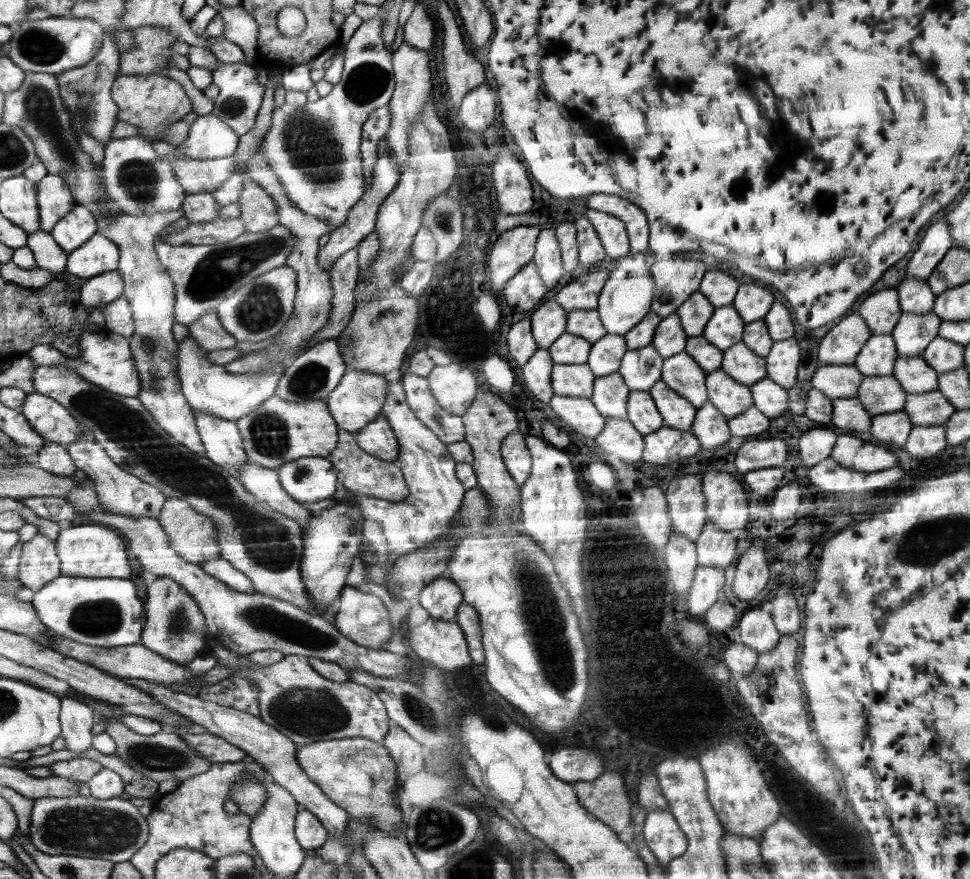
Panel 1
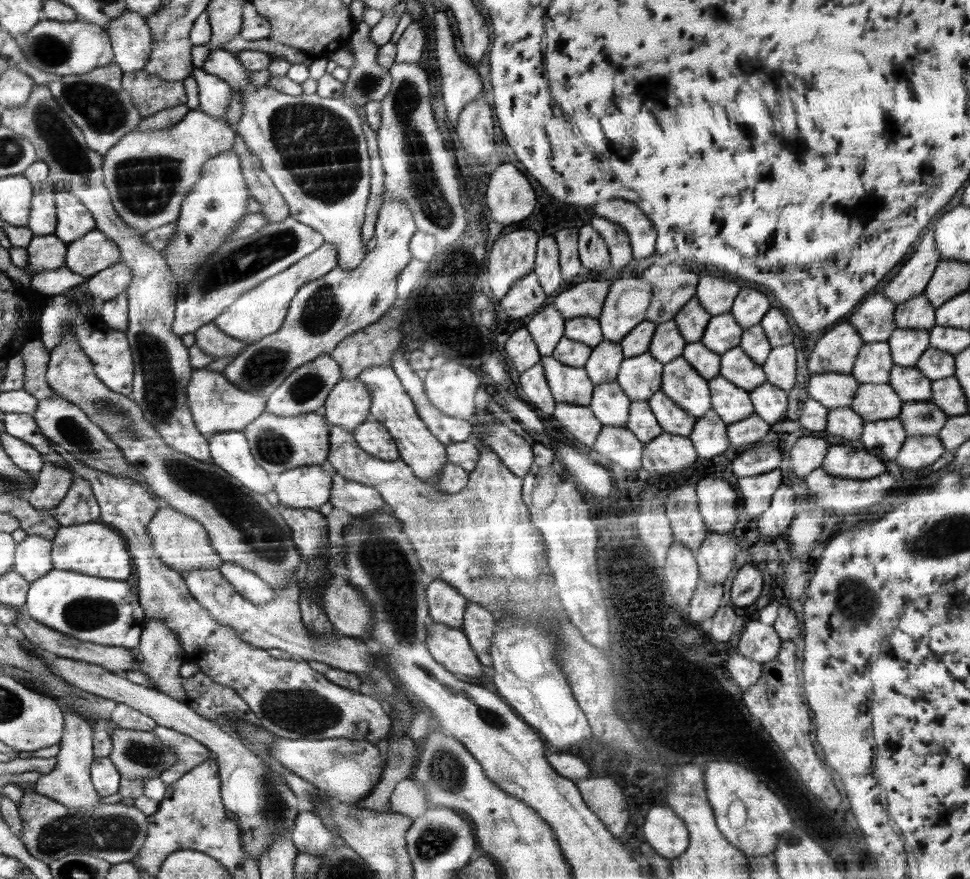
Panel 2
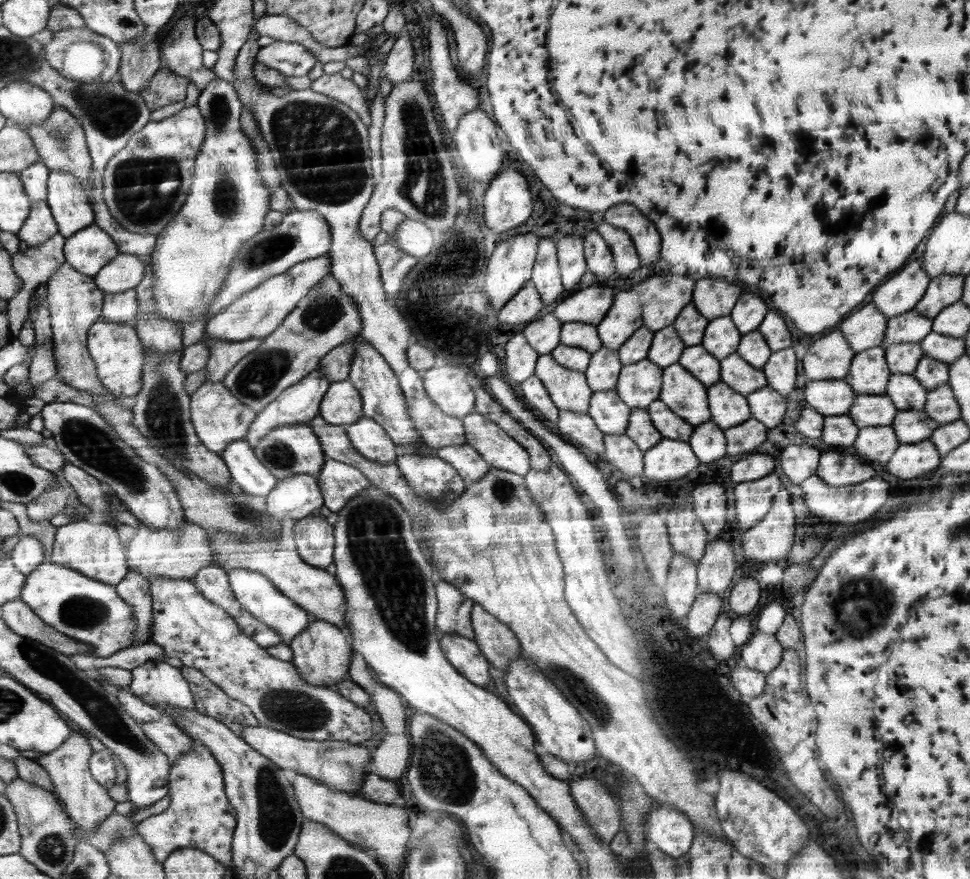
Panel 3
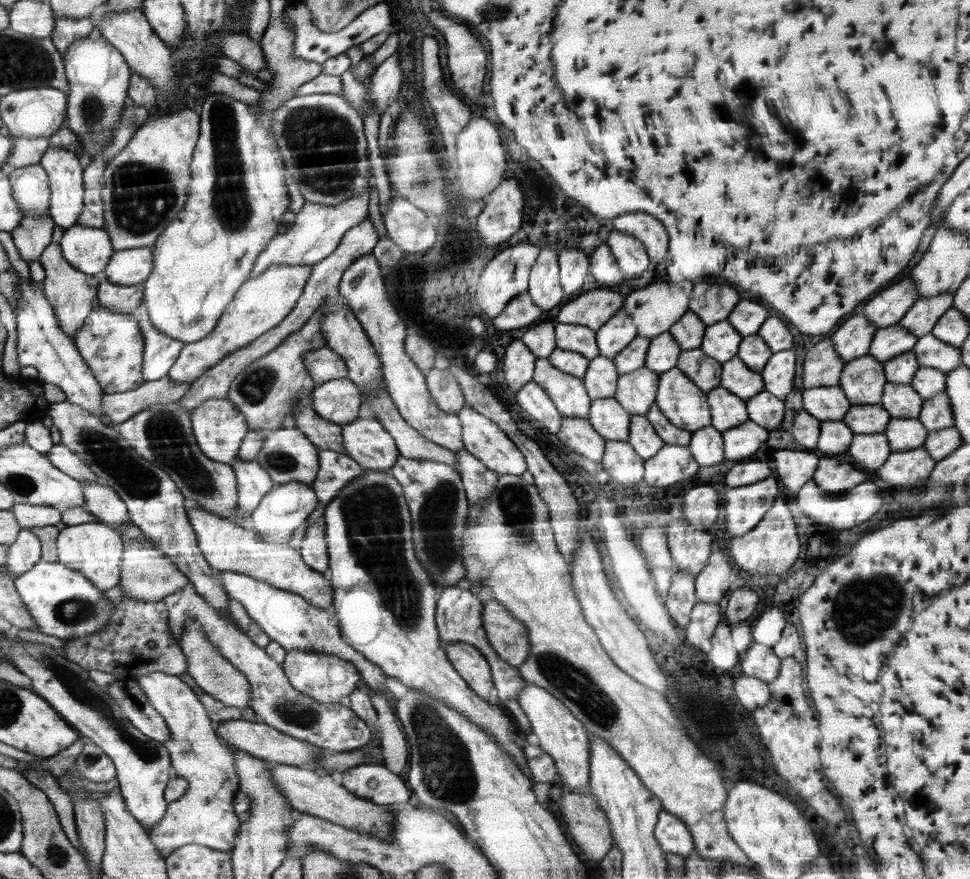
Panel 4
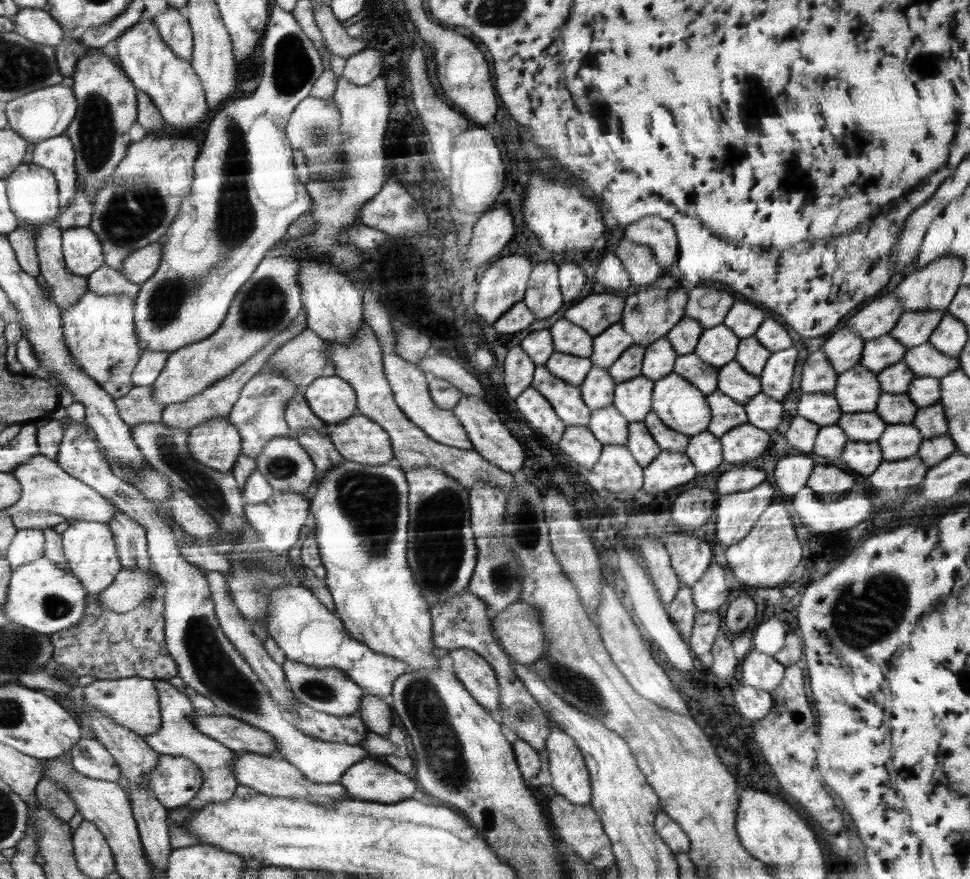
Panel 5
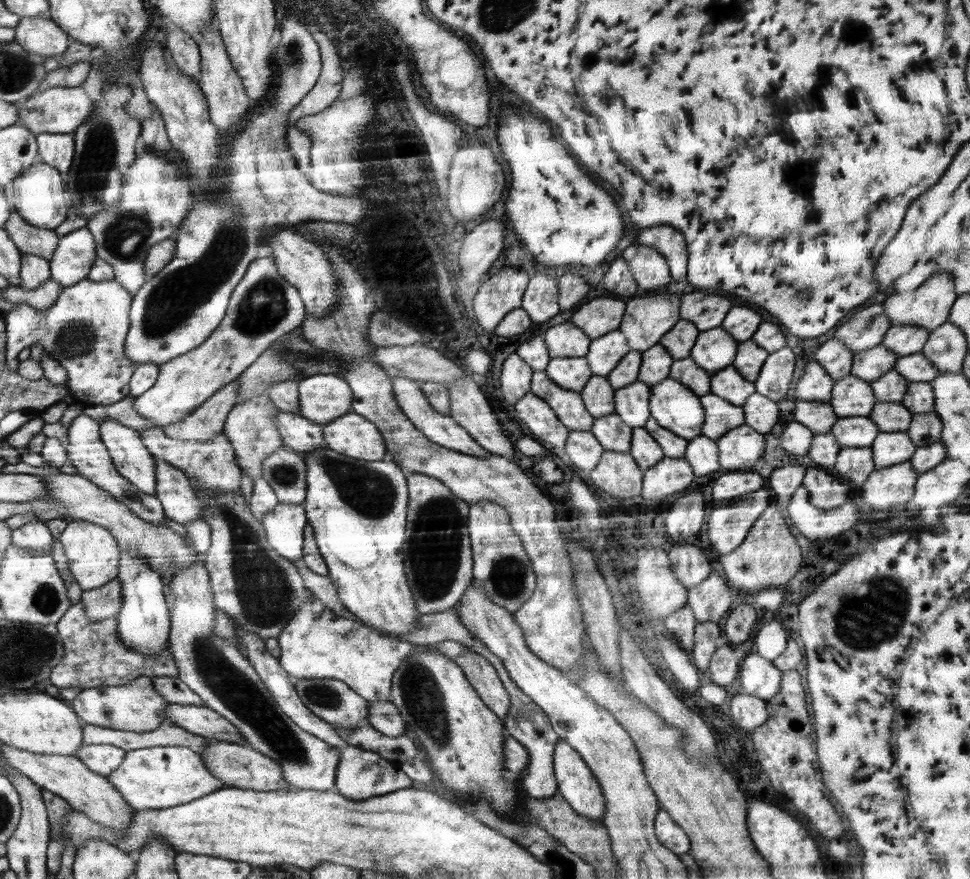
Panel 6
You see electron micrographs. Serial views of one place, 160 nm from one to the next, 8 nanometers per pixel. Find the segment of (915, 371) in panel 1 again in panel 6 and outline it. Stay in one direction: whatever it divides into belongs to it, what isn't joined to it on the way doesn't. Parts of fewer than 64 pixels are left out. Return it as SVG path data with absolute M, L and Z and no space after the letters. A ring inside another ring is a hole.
M875 402L868 418L882 432L906 431L913 414L902 403Z

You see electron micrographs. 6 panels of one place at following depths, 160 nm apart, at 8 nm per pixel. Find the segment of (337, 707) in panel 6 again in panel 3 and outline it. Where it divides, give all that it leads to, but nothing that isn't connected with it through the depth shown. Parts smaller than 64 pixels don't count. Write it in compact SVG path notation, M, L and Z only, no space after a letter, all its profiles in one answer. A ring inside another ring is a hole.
M322 619L310 621L307 628L304 628L302 633L294 637L288 645L293 652L291 662L299 670L300 676L309 684L328 687L348 678L348 667L354 651L345 643L344 633L337 625Z

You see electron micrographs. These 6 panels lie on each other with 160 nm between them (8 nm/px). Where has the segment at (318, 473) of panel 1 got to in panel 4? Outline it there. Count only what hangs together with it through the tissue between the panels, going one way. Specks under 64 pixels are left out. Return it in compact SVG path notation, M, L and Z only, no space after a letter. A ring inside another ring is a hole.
M292 481L290 484L280 485L255 510L253 515L255 531L268 541L292 542L292 538L296 538L296 530L308 526L308 518L312 518L312 514L316 514L320 507L316 489L310 484Z

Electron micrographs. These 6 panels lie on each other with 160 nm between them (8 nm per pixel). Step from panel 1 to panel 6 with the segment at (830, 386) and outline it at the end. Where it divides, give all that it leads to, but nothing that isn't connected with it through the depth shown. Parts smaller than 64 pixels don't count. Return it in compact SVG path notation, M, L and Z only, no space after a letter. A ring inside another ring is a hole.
M797 399L794 421L807 426L814 434L830 433L838 420L832 405L828 402L808 402Z

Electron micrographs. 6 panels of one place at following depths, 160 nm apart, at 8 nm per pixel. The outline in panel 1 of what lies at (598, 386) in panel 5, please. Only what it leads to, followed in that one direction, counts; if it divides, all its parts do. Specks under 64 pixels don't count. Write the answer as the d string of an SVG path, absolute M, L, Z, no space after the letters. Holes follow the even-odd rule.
M606 332L600 341L592 344L585 362L596 377L606 376L619 370L622 357L627 352L624 335Z

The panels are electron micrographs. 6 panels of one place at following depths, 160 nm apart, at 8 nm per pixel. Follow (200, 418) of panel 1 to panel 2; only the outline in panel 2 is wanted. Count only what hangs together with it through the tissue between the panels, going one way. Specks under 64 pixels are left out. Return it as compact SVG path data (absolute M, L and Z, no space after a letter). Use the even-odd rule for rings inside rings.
M243 431L223 432L211 436L207 442L213 463L239 479L244 486L264 495L274 490L274 478L256 462Z

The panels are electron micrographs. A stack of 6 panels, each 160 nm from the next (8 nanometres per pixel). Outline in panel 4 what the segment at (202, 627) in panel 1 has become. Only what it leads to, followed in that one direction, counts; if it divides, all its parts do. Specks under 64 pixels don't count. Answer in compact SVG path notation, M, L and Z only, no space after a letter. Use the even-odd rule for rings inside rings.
M156 671L144 674L136 681L169 728L170 738L162 746L171 756L172 773L188 781L186 794L170 803L163 820L158 826L150 827L148 836L165 859L176 849L192 843L224 852L234 849L239 827L250 816L246 812L237 817L233 808L232 801L240 786L236 756L216 734L215 724L198 693L180 677Z

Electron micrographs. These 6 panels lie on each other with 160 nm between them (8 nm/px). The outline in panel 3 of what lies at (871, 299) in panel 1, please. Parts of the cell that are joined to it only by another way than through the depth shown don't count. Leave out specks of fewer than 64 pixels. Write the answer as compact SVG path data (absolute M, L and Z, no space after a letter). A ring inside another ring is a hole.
M873 302L861 306L844 319L840 330L844 333L851 349L856 353L881 346L888 317L881 313Z

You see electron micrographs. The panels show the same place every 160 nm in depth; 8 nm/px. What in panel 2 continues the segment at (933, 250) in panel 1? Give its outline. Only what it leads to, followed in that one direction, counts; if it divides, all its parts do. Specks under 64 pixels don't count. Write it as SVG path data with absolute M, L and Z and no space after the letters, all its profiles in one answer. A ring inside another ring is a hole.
M931 228L922 236L916 252L901 267L882 293L899 305L909 298L922 295L941 258L936 250L935 232Z

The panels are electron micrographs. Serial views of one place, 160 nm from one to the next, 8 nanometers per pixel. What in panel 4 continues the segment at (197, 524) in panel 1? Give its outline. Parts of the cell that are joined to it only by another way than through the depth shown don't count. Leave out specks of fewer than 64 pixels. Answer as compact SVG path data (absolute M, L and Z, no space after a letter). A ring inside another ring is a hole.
M146 537L138 540L131 539L127 543L123 556L123 581L119 582L125 595L132 600L137 601L162 601L169 594L174 594L177 590L182 589L190 581L187 575L176 566L176 562L171 557L164 554L150 539Z

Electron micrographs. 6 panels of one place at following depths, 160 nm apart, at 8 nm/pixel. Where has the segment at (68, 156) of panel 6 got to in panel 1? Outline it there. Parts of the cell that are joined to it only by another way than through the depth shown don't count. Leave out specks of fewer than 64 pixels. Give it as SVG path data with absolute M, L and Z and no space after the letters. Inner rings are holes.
M75 205L49 232L66 256L98 232L98 219L89 207Z

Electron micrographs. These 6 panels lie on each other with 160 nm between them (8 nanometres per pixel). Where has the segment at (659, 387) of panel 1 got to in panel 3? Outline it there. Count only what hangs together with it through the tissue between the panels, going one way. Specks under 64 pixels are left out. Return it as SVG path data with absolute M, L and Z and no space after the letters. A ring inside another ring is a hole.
M660 399L655 400L647 407L646 412L648 412L653 426L660 431L660 434L672 440L687 442L694 430L692 425L684 422L672 410L668 410L668 406Z

